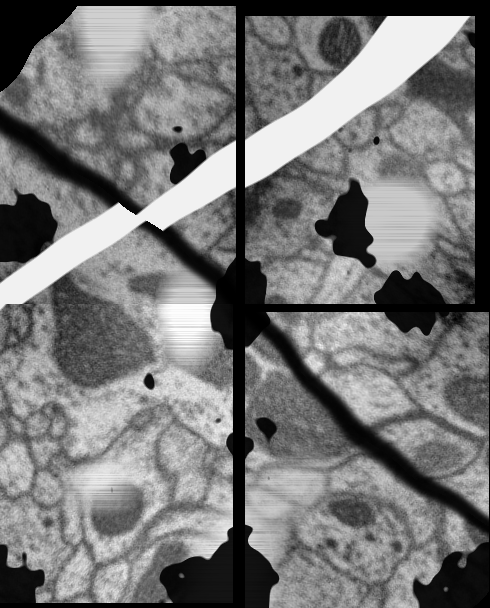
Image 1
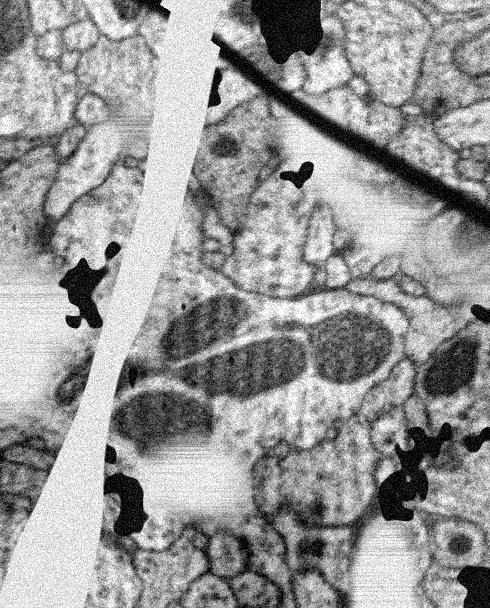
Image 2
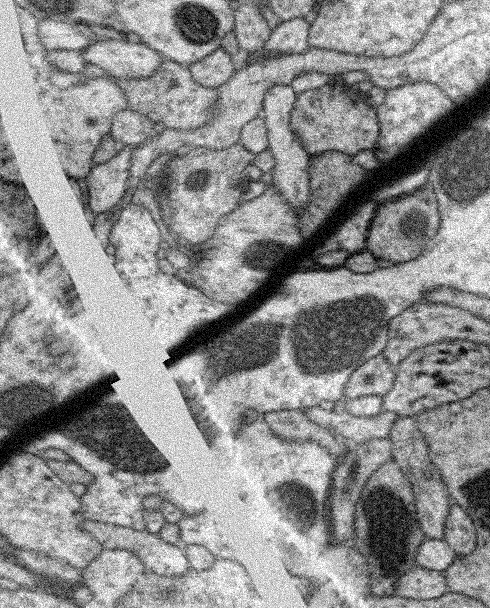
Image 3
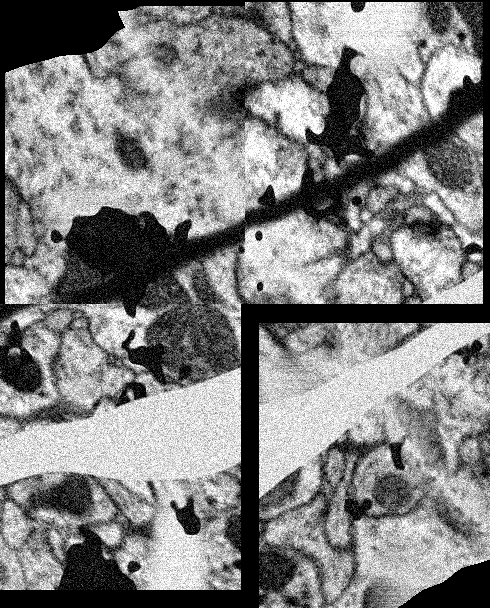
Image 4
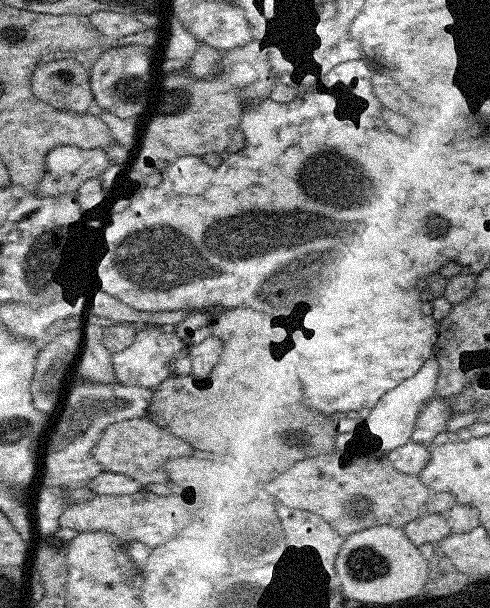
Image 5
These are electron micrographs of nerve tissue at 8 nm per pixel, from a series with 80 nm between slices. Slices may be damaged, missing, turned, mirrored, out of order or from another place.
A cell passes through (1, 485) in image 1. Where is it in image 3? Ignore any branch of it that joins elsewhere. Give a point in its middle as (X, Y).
(163, 558)

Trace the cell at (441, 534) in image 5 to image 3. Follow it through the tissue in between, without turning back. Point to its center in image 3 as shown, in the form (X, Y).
(131, 60)

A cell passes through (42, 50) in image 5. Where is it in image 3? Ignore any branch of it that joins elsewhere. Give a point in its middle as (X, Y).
(485, 469)

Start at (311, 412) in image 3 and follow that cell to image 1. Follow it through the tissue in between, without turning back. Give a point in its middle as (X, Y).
(221, 497)

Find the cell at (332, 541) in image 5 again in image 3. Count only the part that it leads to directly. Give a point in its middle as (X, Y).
(219, 69)

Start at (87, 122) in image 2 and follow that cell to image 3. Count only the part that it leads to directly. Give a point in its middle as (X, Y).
(131, 127)

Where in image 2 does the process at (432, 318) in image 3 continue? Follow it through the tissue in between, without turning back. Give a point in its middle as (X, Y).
(430, 327)

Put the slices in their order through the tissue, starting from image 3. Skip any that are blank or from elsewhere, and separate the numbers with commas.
3, 1, 4, 2, 5

